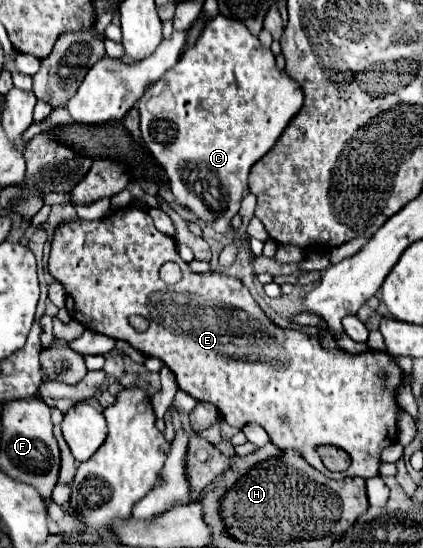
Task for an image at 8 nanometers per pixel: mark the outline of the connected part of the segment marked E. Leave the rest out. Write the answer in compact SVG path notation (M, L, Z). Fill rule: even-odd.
M136 206L118 208L108 218L94 222L78 218L60 222L52 236L48 272L64 286L66 310L76 322L114 340L126 340L146 356L160 358L174 372L180 390L200 402L214 404L230 426L242 428L248 422L260 424L280 450L290 446L298 448L306 462L328 478L378 476L382 450L396 442L396 388L402 382L402 370L386 352L328 352L322 348L318 336L272 324L238 278L218 270L204 274L192 272L178 256L174 238L158 232L150 214ZM128 260L132 272L138 272L138 282L132 282L132 274L128 274ZM164 262L176 262L182 268L184 276L178 284L168 286L160 280L158 270ZM130 314L144 316L150 322L148 330L136 332L128 324ZM320 444L332 444L346 450L352 458L348 472L334 474L324 468L314 450Z

